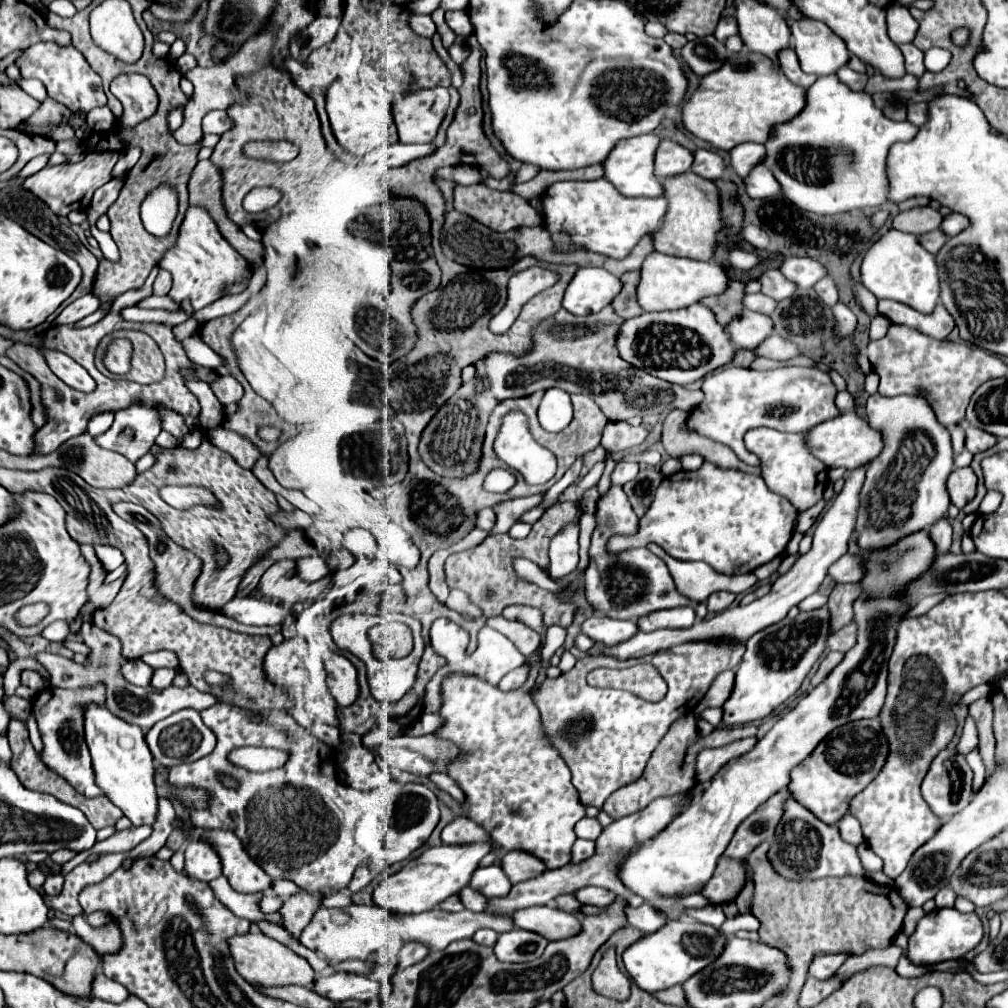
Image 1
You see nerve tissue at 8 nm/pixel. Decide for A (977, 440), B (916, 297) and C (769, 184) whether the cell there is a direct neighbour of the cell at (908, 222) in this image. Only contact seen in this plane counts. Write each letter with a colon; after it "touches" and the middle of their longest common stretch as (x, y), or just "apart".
A: apart
B: touches (903, 231)
C: apart

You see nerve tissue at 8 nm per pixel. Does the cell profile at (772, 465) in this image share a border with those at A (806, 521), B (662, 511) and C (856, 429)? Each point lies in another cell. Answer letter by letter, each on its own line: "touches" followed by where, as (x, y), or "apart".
A: touches (811, 506)
B: touches (779, 494)
C: touches (811, 454)

